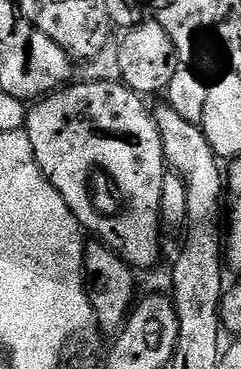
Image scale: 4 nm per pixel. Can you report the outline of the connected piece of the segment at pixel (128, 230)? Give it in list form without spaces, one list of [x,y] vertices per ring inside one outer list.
[[[86,80],[76,81],[74,84],[68,85],[66,88],[60,89],[58,92],[47,95],[46,98],[36,101],[34,105],[28,109],[27,125],[25,132],[29,136],[29,144],[33,144],[33,152],[37,164],[42,168],[45,177],[53,184],[53,188],[57,188],[57,192],[61,196],[61,200],[65,200],[65,204],[73,212],[73,216],[78,220],[79,225],[83,227],[88,235],[94,236],[103,245],[112,250],[114,254],[119,255],[128,266],[136,271],[147,270],[150,266],[155,266],[159,262],[159,226],[161,227],[161,184],[163,178],[169,172],[167,161],[165,160],[165,152],[161,144],[161,136],[158,130],[153,128],[153,110],[147,107],[144,95],[136,94],[122,81],[117,82],[88,82]]]

